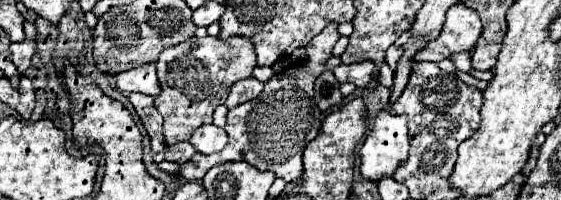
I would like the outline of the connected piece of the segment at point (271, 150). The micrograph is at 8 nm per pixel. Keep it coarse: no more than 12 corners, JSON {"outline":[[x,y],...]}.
{"outline":[[331,21],[307,59],[229,109],[229,143],[195,153],[179,175],[247,161],[287,183],[323,113],[313,85],[341,35]]}

